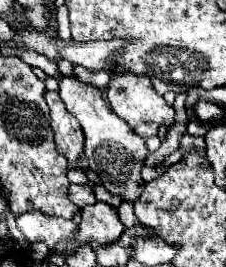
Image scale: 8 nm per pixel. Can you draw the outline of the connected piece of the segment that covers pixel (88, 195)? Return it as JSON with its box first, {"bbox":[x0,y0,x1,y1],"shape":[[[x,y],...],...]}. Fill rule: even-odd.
{"bbox":[69,183,95,207],"shape":[[[71,183],[69,185],[69,199],[77,205],[77,207],[85,207],[85,205],[91,205],[95,203],[95,193],[89,185],[75,185]]]}

